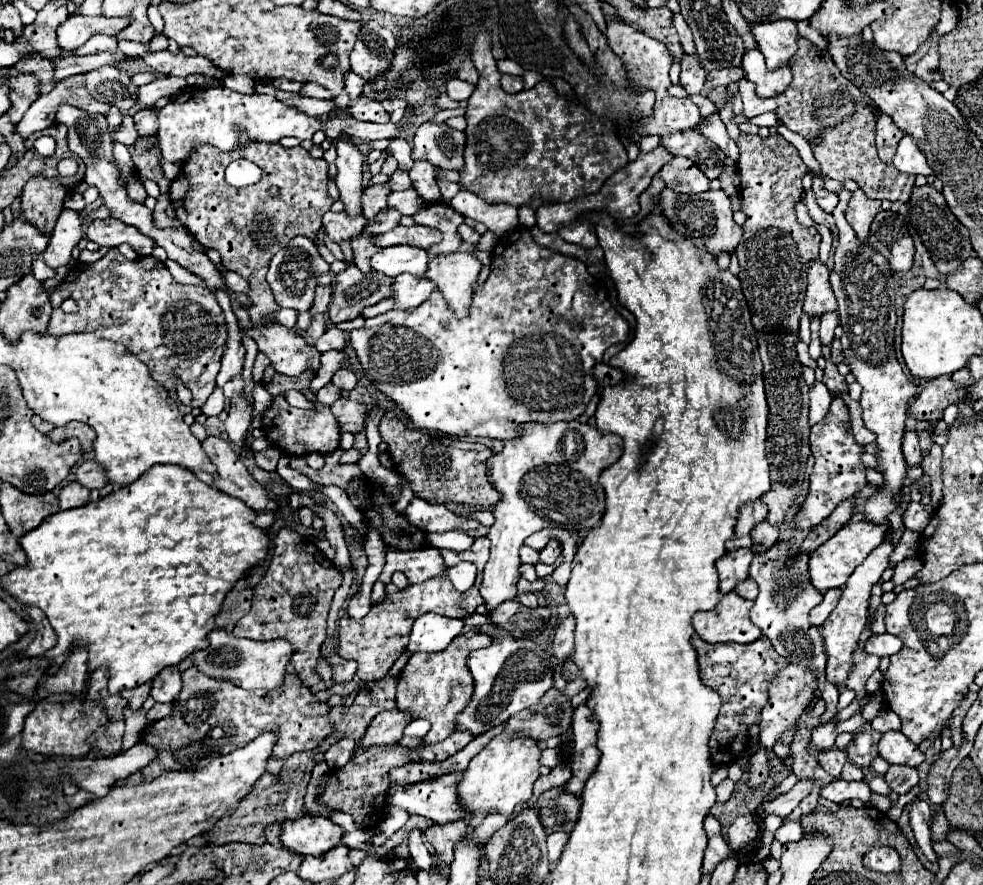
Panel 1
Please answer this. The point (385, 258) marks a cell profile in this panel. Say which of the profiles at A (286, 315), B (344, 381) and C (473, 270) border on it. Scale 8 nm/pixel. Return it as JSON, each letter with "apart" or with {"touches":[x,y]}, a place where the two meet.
{"A":"apart","B":"apart","C":{"touches":[427,265]}}

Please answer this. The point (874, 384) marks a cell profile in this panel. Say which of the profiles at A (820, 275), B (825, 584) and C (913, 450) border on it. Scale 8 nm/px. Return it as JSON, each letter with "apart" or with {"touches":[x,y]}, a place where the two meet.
{"A":{"touches":[833,292]},"B":{"touches":[878,523]},"C":{"touches":[902,450]}}

